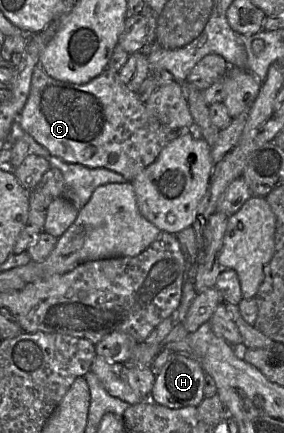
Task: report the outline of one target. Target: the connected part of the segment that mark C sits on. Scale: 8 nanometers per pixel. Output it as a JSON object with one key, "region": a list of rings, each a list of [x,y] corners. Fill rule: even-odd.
{"region":[[[40,64],[37,65],[33,71],[30,94],[20,114],[19,126],[24,132],[29,134],[38,144],[47,149],[51,155],[57,156],[68,163],[82,164],[89,168],[106,168],[115,171],[123,175],[125,179],[129,182],[133,182],[133,180],[147,166],[152,164],[160,154],[161,150],[168,143],[176,139],[181,132],[179,130],[169,129],[168,127],[162,125],[159,120],[147,109],[146,103],[142,102],[138,98],[137,93],[128,89],[126,85],[120,80],[119,72],[115,72],[110,70],[109,68],[106,68],[100,75],[93,78],[88,83],[72,84],[52,78],[45,72],[45,70]]]}

